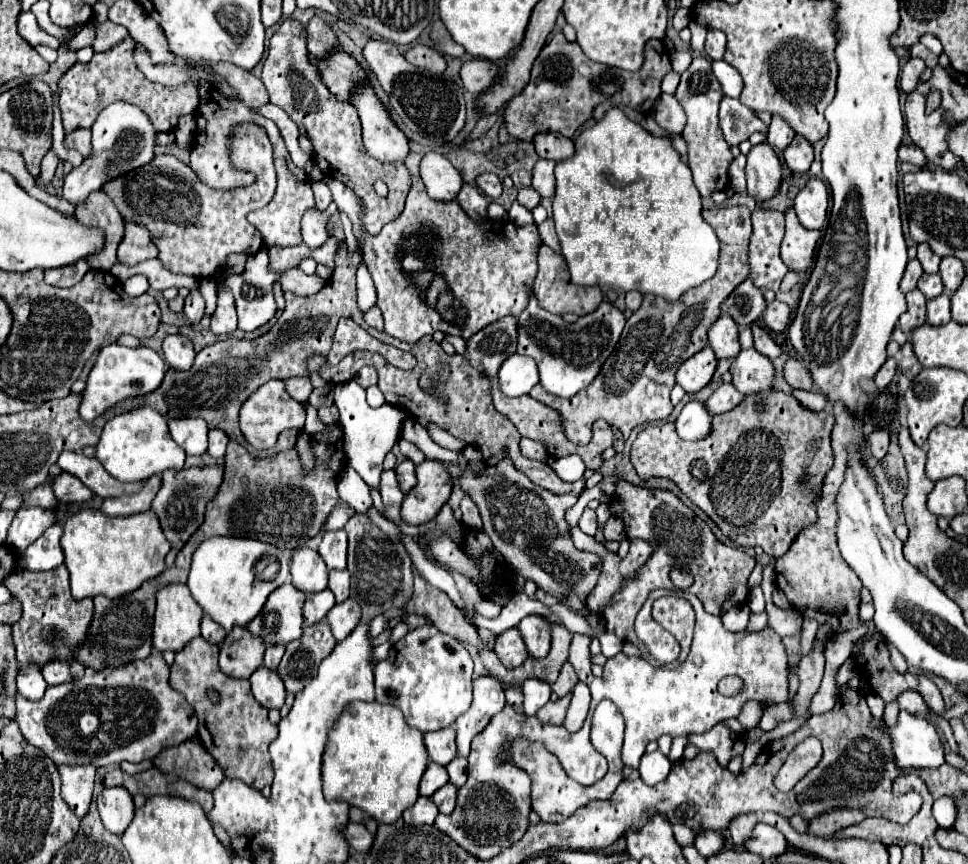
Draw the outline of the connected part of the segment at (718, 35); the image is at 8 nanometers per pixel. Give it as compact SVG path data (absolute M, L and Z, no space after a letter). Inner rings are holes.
M709 31L707 33L705 53L711 59L723 59L723 53L725 53L725 35L721 31Z

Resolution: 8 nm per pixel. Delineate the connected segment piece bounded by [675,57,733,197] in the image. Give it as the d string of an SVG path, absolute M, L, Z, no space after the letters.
M695 57L689 69L681 75L681 83L677 87L675 99L681 103L687 115L687 127L683 131L683 139L689 147L689 169L693 171L695 187L701 197L711 197L713 191L723 191L729 183L729 165L733 155L729 145L723 139L723 131L719 127L719 103L723 99L723 89L711 71L711 61L703 57Z

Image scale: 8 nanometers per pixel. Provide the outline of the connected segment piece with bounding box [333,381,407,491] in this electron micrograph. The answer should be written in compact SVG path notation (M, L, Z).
M355 381L335 385L333 397L335 397L335 407L339 409L339 423L343 427L343 447L345 447L349 467L353 467L369 487L379 491L383 459L399 441L407 415L403 415L403 411L399 413L397 407L391 407L387 403L377 409L369 407L365 401L365 389Z

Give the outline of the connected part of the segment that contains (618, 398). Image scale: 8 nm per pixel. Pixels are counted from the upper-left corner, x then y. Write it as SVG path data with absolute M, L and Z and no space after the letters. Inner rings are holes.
M711 207L703 211L703 219L713 227L721 243L717 273L699 287L685 291L675 303L645 295L641 307L627 319L615 351L589 385L589 391L583 389L571 399L559 399L543 391L541 385L535 385L529 393L533 399L561 413L561 425L572 443L587 445L597 419L605 419L623 433L623 439L627 439L631 429L639 423L653 423L671 415L673 407L669 393L675 385L679 365L707 345L707 329L719 317L721 303L749 277L747 245L751 237L751 211L747 207Z

